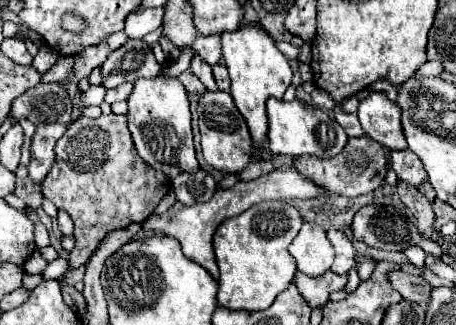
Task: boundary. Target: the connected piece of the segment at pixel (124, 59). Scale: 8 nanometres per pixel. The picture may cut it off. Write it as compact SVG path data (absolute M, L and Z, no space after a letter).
M128 39L126 47L116 49L108 55L106 63L100 65L104 87L114 89L126 81L138 78L153 79L161 70L152 49L142 39Z

